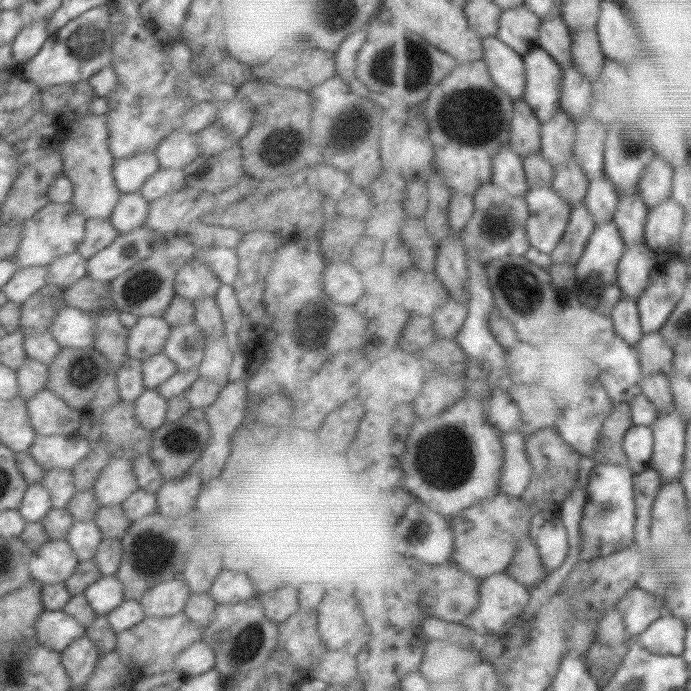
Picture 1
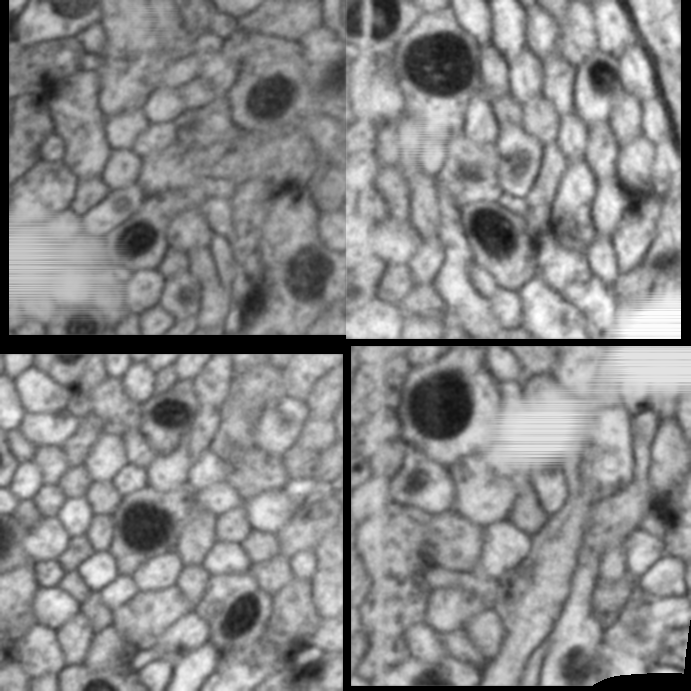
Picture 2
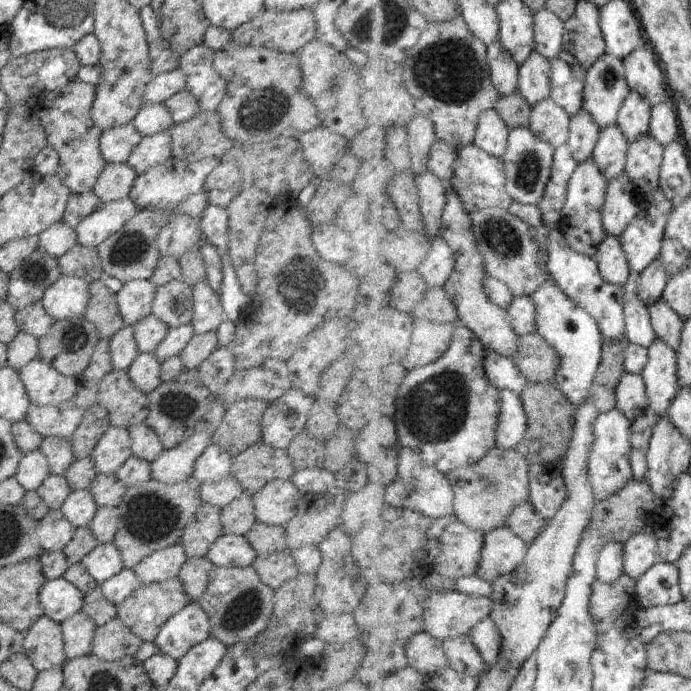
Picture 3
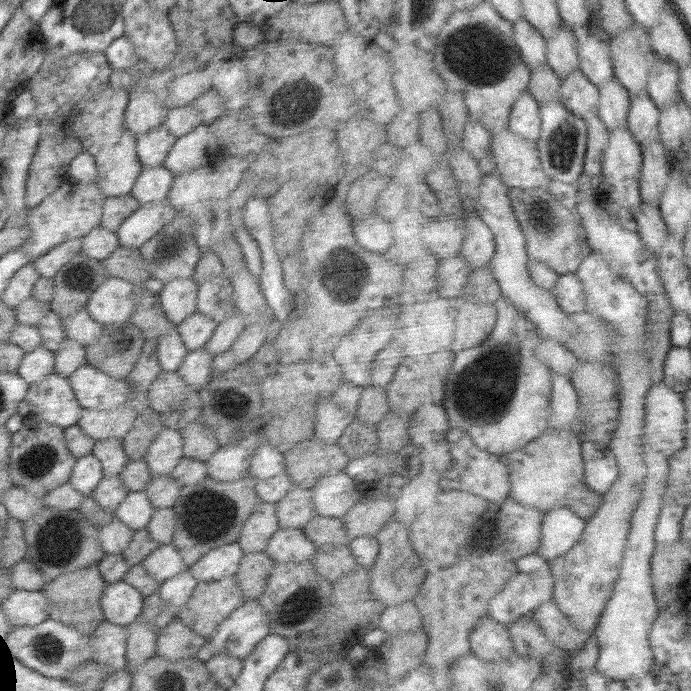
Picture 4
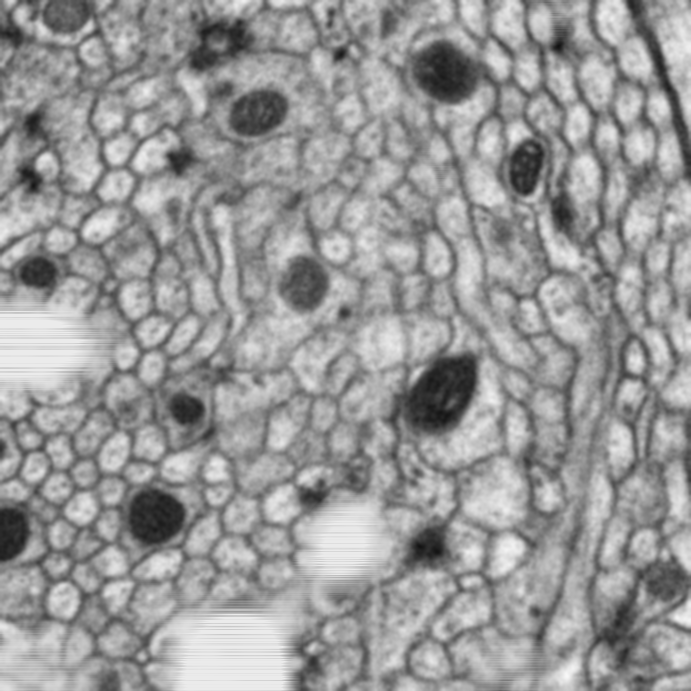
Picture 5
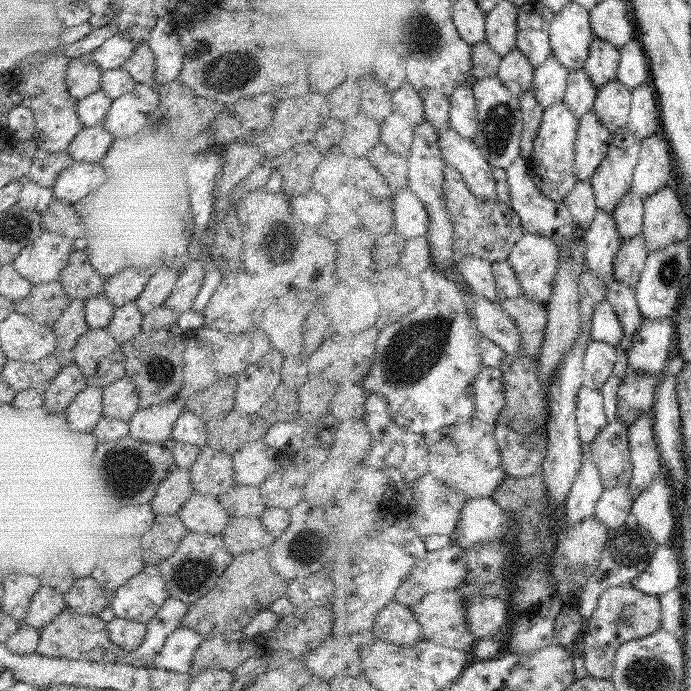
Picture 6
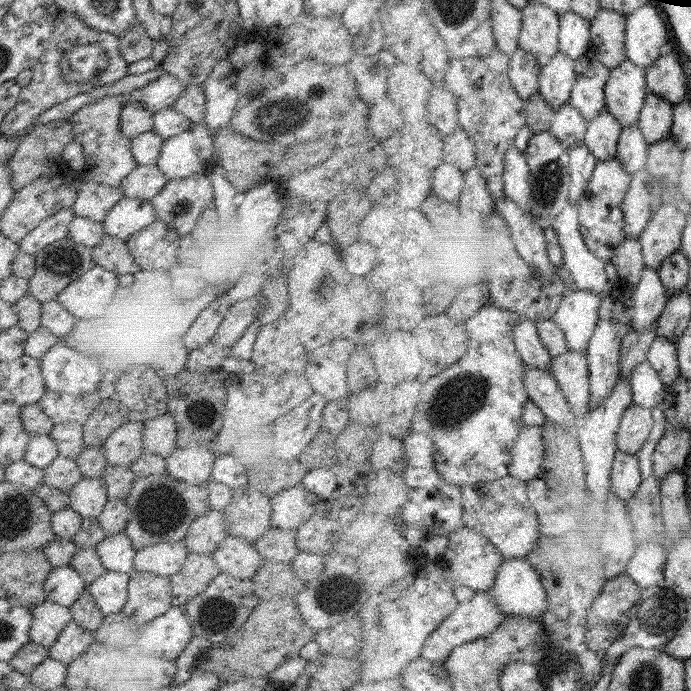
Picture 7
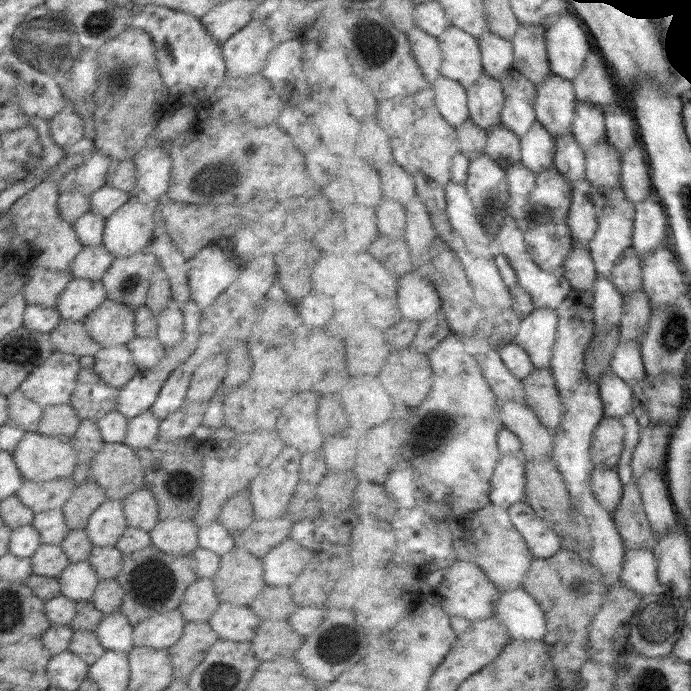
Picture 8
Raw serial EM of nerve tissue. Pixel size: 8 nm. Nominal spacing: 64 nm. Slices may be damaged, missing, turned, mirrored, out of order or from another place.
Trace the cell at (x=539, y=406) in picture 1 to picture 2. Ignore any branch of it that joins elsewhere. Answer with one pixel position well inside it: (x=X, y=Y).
(x=539, y=353)

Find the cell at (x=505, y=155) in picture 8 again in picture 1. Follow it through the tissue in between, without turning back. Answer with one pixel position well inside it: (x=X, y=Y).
(x=572, y=184)

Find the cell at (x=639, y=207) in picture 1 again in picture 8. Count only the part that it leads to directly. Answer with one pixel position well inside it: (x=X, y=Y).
(x=571, y=155)

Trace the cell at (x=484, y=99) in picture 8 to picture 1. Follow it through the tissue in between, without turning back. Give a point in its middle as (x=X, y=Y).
(x=561, y=137)

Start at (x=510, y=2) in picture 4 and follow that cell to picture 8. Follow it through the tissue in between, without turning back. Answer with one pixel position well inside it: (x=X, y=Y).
(x=428, y=49)

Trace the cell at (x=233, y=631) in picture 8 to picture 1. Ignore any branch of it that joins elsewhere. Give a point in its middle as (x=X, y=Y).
(x=230, y=587)

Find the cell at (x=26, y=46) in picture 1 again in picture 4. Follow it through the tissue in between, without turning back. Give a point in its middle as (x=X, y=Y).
(x=36, y=6)

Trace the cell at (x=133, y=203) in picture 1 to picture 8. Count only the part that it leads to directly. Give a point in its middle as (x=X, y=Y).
(x=93, y=264)

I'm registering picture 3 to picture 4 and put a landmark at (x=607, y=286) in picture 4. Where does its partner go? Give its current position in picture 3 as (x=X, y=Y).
(x=564, y=310)

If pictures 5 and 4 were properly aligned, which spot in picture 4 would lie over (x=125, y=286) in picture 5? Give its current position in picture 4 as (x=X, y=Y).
(x=168, y=286)

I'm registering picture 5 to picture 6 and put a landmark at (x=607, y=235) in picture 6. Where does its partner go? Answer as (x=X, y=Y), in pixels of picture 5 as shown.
(x=635, y=270)

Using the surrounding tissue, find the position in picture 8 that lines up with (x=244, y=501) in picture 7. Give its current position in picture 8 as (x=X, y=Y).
(x=232, y=564)

